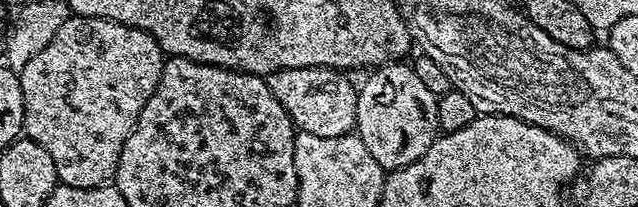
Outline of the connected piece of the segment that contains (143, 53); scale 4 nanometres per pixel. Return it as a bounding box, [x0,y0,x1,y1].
[19,16,165,190]

